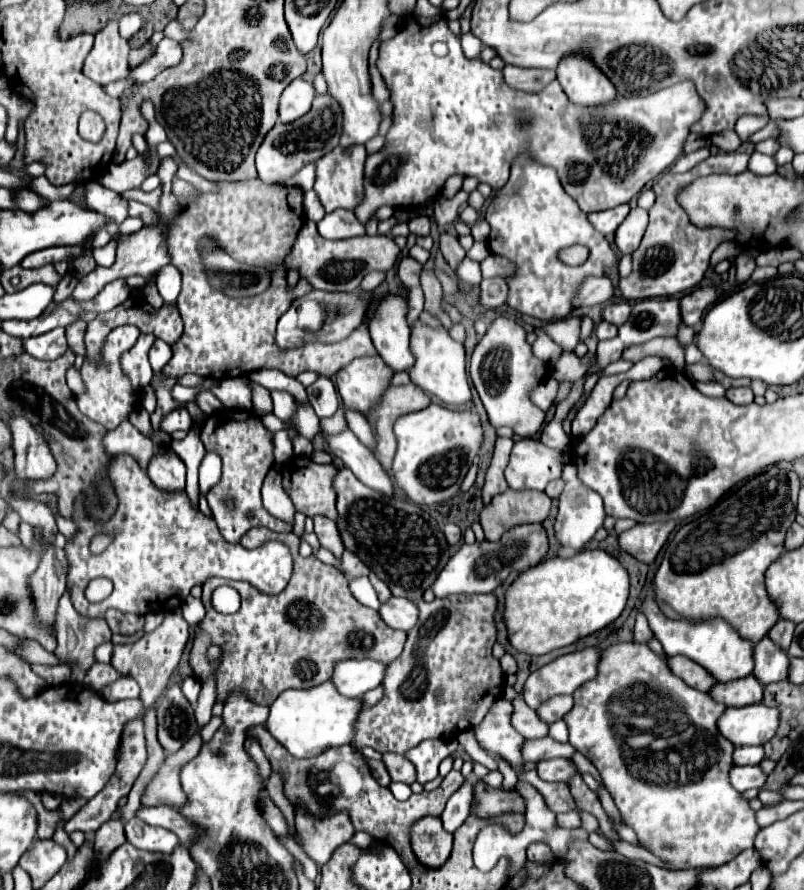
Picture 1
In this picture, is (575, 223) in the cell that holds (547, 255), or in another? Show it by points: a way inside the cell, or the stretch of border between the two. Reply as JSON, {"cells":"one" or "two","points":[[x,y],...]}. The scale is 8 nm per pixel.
{"cells":"one","points":[[558,241]]}

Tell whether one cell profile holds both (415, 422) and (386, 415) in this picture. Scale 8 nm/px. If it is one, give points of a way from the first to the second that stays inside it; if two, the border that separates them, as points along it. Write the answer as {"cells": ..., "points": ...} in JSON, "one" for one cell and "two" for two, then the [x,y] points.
{"cells":"two","points":[[389,472],[391,471],[396,454],[396,438],[393,432],[394,423],[401,416],[423,410],[423,408],[430,406],[434,401]]}

